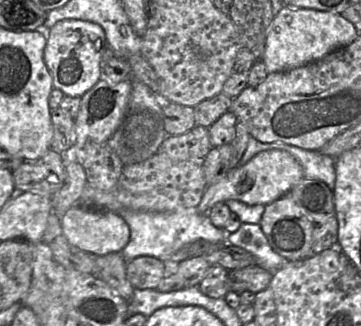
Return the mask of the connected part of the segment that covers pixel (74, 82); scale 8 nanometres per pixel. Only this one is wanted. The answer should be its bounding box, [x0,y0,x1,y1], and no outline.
[44,19,107,97]

